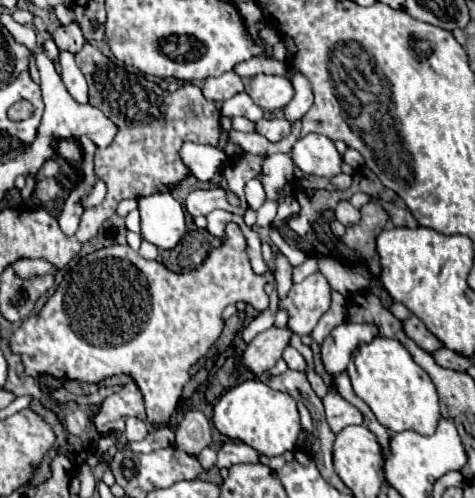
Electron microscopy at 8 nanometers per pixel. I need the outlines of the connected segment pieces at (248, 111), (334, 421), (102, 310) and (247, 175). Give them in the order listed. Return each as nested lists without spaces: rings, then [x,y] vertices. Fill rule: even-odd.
[[[239,92],[221,106],[223,116],[245,116],[253,122],[259,122],[263,118],[263,110],[251,100],[247,92]]]
[[[329,392],[323,398],[323,406],[327,412],[327,422],[335,434],[349,424],[363,424],[363,414],[355,406],[351,406],[347,400],[343,400],[339,394]]]
[[[227,226],[227,236],[221,246],[215,248],[199,268],[185,274],[173,274],[163,264],[141,258],[131,246],[117,244],[81,258],[77,268],[63,278],[45,306],[35,316],[27,316],[7,342],[11,352],[21,356],[23,372],[27,376],[49,374],[87,384],[101,382],[115,374],[131,376],[143,392],[147,422],[153,426],[169,424],[181,390],[191,380],[189,368],[209,352],[223,330],[221,312],[225,306],[246,302],[259,312],[265,310],[269,298],[263,288],[274,280],[271,270],[259,276],[251,270],[245,254],[245,240],[237,226]]]
[[[241,154],[239,158],[233,158],[227,168],[223,168],[223,176],[227,178],[229,190],[235,192],[237,198],[241,200],[239,208],[233,210],[235,214],[245,214],[247,202],[245,202],[245,196],[243,196],[243,186],[245,186],[247,180],[259,176],[259,166],[261,166],[261,162],[263,162],[263,158],[259,158],[259,156]]]

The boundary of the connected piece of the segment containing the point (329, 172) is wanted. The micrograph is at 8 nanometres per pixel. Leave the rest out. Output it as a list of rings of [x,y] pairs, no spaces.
[[[307,134],[299,138],[291,148],[291,160],[305,174],[313,176],[335,176],[341,172],[341,156],[335,144],[321,134]]]

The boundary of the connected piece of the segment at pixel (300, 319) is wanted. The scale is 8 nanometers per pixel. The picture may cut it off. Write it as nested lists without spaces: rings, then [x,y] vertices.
[[[321,272],[307,276],[303,282],[293,284],[289,294],[279,300],[279,308],[289,314],[289,328],[303,336],[311,334],[319,318],[329,310],[331,286]]]

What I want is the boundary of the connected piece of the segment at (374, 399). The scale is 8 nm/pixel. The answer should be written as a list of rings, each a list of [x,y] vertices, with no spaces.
[[[377,336],[369,344],[359,346],[346,372],[355,394],[369,404],[375,418],[389,432],[415,430],[423,436],[431,436],[435,432],[441,418],[435,384],[431,382],[429,374],[415,364],[407,348],[399,340]]]

